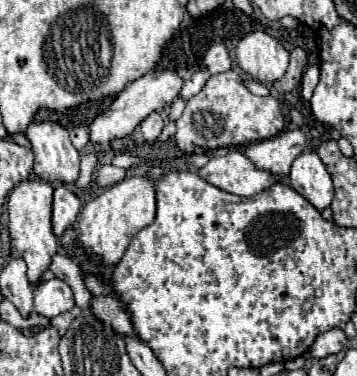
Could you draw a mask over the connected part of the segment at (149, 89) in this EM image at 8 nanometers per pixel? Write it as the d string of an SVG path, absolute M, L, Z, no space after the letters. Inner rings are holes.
M151 71L133 83L125 87L125 91L119 93L119 97L111 103L111 107L95 117L91 123L91 141L95 143L109 143L117 137L127 137L133 133L133 129L153 111L161 111L165 105L169 105L173 99L177 99L181 87L183 87L183 77L179 77L175 71Z

